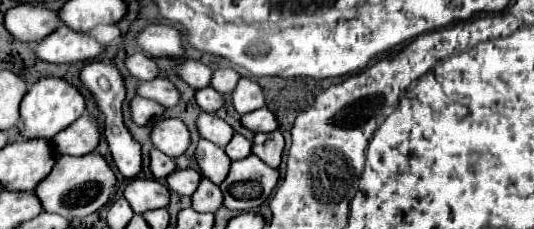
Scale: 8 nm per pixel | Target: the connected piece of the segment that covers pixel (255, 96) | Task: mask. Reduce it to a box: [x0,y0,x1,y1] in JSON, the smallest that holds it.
[231,78,265,114]

